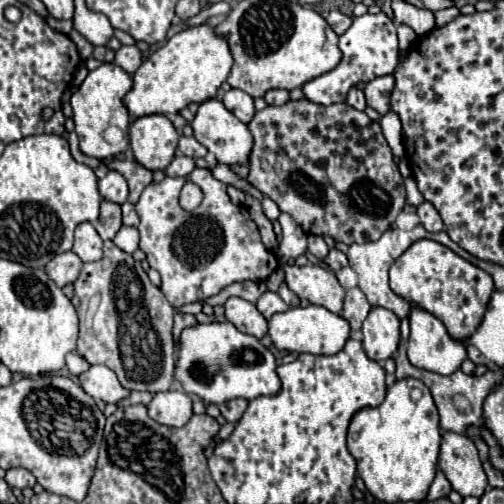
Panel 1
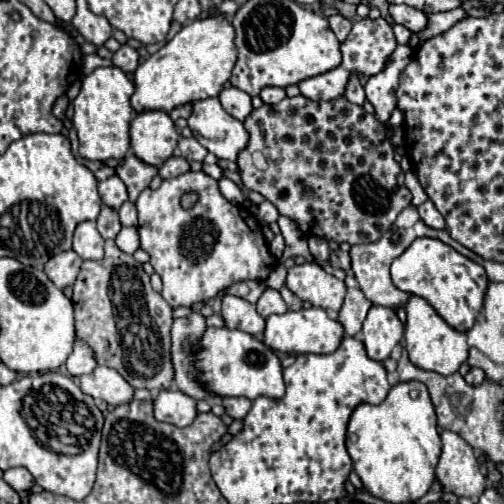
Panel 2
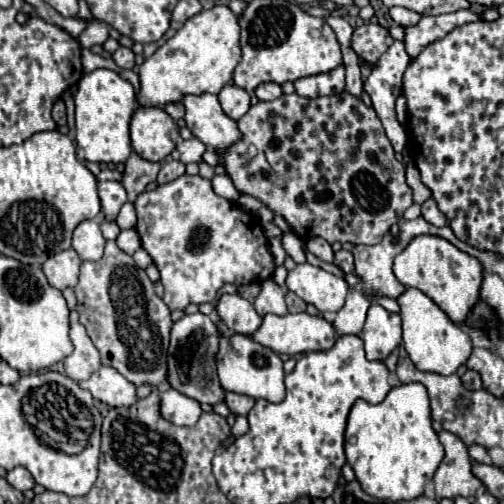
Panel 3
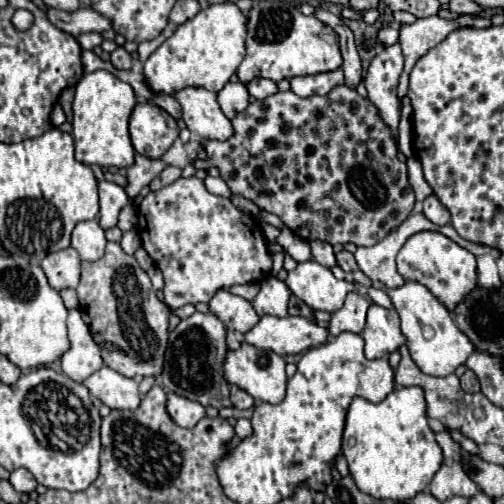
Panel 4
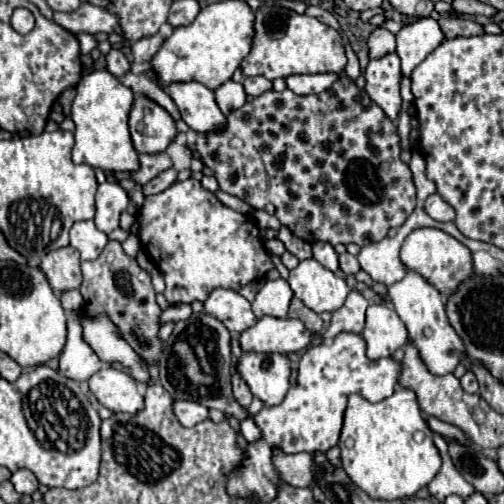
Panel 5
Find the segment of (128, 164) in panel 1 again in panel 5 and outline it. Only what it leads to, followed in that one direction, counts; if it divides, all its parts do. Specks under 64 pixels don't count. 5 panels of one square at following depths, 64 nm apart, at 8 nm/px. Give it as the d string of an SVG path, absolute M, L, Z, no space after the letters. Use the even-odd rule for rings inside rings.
M160 152L156 156L150 156L150 154L142 154L140 156L140 168L132 172L132 180L138 184L138 186L144 186L146 182L150 182L152 178L156 178L160 172L172 168L172 162L170 158Z

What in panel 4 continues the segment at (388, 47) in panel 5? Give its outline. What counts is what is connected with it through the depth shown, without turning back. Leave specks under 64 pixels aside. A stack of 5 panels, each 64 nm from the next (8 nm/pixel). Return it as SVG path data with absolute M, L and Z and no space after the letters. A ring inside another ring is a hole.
M388 26L388 28L382 28L382 30L378 32L378 40L380 40L382 44L386 44L386 46L398 42L398 36L400 36L400 32L398 32L396 26Z

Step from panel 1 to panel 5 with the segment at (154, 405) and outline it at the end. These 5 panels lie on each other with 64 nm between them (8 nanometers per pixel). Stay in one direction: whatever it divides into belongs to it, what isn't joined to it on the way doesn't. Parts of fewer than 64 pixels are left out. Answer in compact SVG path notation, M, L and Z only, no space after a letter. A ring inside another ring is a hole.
M174 400L172 410L174 410L174 416L178 418L178 422L186 428L192 428L198 422L208 418L208 408L204 408L202 404L196 404L192 400Z

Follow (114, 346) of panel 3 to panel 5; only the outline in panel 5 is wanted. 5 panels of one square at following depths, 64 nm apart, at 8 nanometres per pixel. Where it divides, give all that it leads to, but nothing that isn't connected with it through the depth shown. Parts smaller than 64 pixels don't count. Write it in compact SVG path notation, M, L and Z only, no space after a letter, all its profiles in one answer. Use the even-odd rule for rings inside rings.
M110 240L102 254L92 262L82 262L82 286L80 294L84 298L82 312L88 318L96 318L100 314L106 314L118 328L120 338L124 338L132 350L140 356L140 360L146 362L146 366L158 364L158 358L162 354L162 340L158 336L162 326L162 308L156 302L156 292L150 284L150 274L144 272L136 258L130 258L120 242Z

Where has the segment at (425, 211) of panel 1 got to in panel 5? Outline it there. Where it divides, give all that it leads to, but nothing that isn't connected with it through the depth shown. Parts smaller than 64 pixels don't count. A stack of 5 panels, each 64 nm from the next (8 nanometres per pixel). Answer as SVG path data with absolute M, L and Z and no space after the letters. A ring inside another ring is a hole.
M432 194L432 196L426 198L424 210L436 222L450 222L450 220L454 220L454 210L438 194Z

